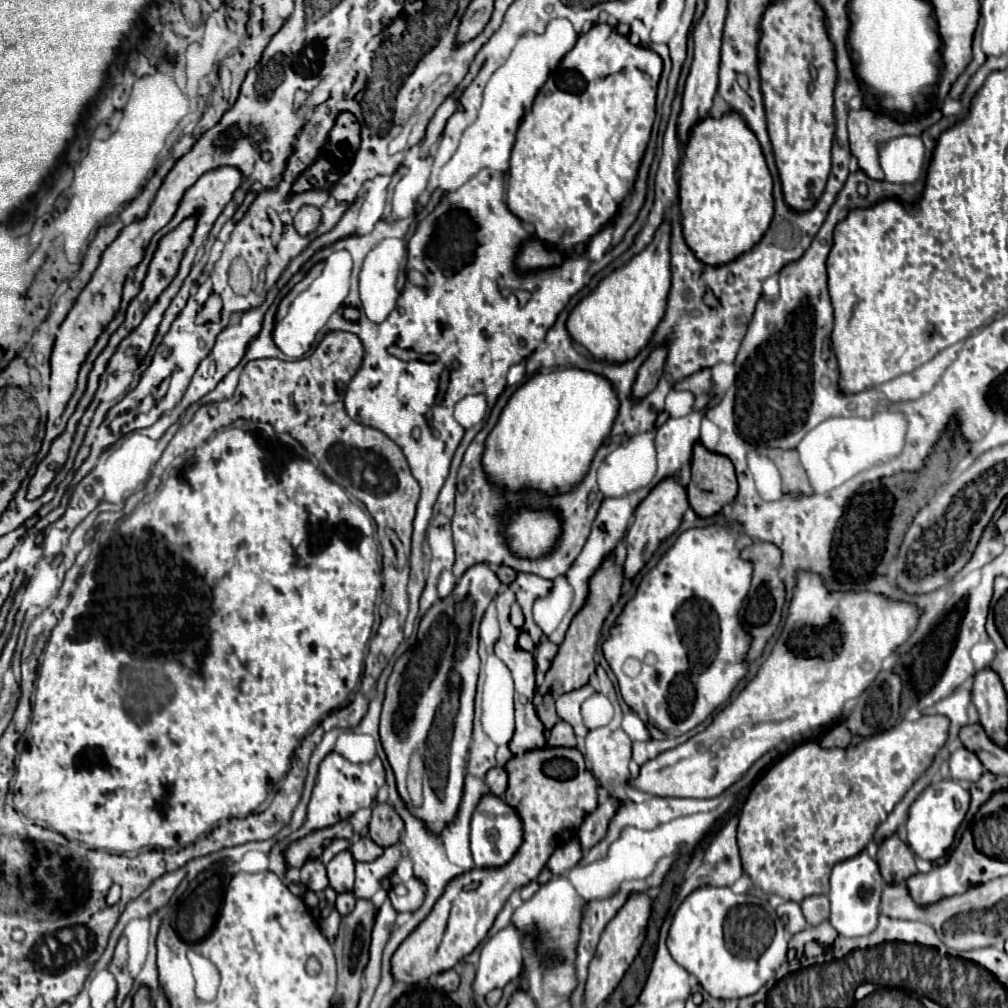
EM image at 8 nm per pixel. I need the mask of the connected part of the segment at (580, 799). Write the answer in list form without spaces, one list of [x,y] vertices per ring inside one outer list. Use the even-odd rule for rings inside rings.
[[[543,747],[543,749],[535,749],[529,751],[521,757],[513,757],[511,761],[507,761],[505,765],[507,777],[509,777],[509,787],[505,791],[505,803],[509,807],[515,809],[515,813],[521,819],[523,825],[523,843],[517,849],[517,853],[513,855],[513,859],[501,867],[485,867],[485,869],[471,869],[459,877],[455,877],[449,883],[449,889],[445,889],[445,893],[441,895],[441,901],[437,901],[437,905],[433,905],[433,913],[429,913],[421,925],[401,943],[401,947],[395,951],[391,967],[393,967],[393,975],[395,981],[403,981],[403,983],[419,983],[423,979],[429,979],[435,973],[453,969],[465,955],[469,955],[485,937],[487,931],[493,927],[495,917],[499,915],[499,911],[503,909],[505,901],[509,899],[509,895],[515,889],[525,887],[529,881],[535,881],[537,875],[541,873],[541,869],[547,865],[547,859],[551,857],[551,853],[565,845],[565,841],[571,841],[577,831],[579,825],[583,823],[583,819],[595,811],[597,807],[597,781],[593,777],[593,773],[587,769],[583,755],[577,749],[565,749],[565,747]],[[557,757],[565,757],[567,759],[567,781],[559,781],[553,777],[543,775],[541,765],[547,759],[557,759]]]

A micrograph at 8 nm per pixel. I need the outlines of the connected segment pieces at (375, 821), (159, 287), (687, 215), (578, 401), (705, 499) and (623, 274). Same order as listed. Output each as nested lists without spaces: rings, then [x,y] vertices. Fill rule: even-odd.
[[[375,803],[373,817],[369,821],[369,837],[379,847],[391,847],[399,841],[403,831],[403,821],[389,803]]]
[[[197,213],[195,215],[191,215],[191,217],[187,217],[187,219],[183,219],[173,231],[169,231],[161,241],[159,241],[159,247],[157,247],[157,251],[155,251],[155,255],[153,255],[153,261],[151,261],[151,265],[149,265],[149,271],[147,271],[147,277],[145,277],[145,281],[143,281],[143,285],[141,285],[141,291],[139,291],[139,295],[129,303],[129,309],[127,309],[127,319],[125,319],[125,323],[111,335],[111,339],[109,339],[109,345],[101,351],[101,355],[95,359],[95,365],[93,365],[93,371],[89,373],[89,389],[87,389],[87,395],[93,395],[95,391],[97,391],[97,385],[99,385],[99,377],[103,375],[103,371],[105,371],[105,367],[107,367],[107,361],[109,361],[109,357],[115,353],[115,349],[117,349],[117,345],[141,323],[141,319],[145,317],[145,311],[149,311],[151,309],[151,305],[157,301],[157,297],[165,291],[165,287],[173,281],[173,277],[177,275],[177,269],[179,269],[179,263],[181,263],[181,259],[183,259],[183,253],[185,253],[185,249],[189,247],[189,243],[191,243],[191,235],[193,235],[193,231],[195,231],[195,225],[197,225]]]
[[[737,113],[697,123],[679,167],[683,233],[697,259],[723,265],[753,249],[773,219],[773,179],[761,145]]]
[[[567,367],[551,373],[535,373],[511,395],[505,409],[501,411],[497,425],[485,439],[481,465],[485,473],[489,473],[489,481],[493,481],[493,485],[503,487],[511,493],[523,489],[539,489],[545,493],[553,487],[567,493],[569,489],[573,489],[573,485],[579,485],[581,477],[585,477],[585,473],[589,471],[595,451],[611,433],[615,417],[617,393],[609,379],[577,367]]]
[[[695,445],[691,461],[691,483],[687,487],[689,505],[699,517],[711,517],[719,513],[725,505],[731,505],[737,497],[737,479],[733,463],[725,455],[707,451],[703,445]]]
[[[663,221],[653,241],[639,255],[635,255],[625,267],[615,269],[609,277],[605,277],[597,289],[571,311],[567,331],[573,341],[583,345],[595,359],[617,363],[629,361],[651,339],[655,327],[665,315],[667,293],[671,287],[669,243],[671,223]]]

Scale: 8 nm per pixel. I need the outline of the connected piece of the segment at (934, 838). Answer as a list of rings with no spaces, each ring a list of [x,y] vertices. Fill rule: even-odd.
[[[939,781],[935,785],[929,785],[909,809],[907,843],[911,851],[925,861],[941,859],[953,845],[955,833],[963,823],[967,809],[969,809],[969,791],[963,789],[957,781]]]

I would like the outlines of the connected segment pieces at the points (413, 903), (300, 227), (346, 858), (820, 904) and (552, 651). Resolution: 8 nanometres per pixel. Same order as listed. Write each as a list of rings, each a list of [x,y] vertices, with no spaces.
[[[409,879],[403,883],[407,887],[407,895],[405,897],[397,897],[393,891],[391,891],[391,903],[393,907],[401,913],[401,911],[417,911],[425,899],[425,885],[419,881],[419,879]]]
[[[305,205],[305,207],[301,207],[299,213],[295,215],[295,219],[293,219],[293,227],[297,229],[299,235],[305,237],[305,235],[309,235],[309,233],[313,233],[313,231],[317,229],[319,221],[321,221],[321,213],[319,213],[319,209]]]
[[[343,851],[335,855],[335,859],[327,865],[329,875],[329,887],[335,889],[335,893],[347,893],[353,891],[353,877],[355,877],[355,861],[349,851]]]
[[[813,895],[801,901],[801,911],[809,925],[819,925],[829,919],[829,899],[825,895]]]
[[[549,641],[539,643],[537,649],[535,649],[535,663],[537,663],[537,669],[545,673],[545,671],[551,667],[551,661],[553,661],[553,657],[556,655],[557,645],[553,645],[553,643],[549,643]]]

